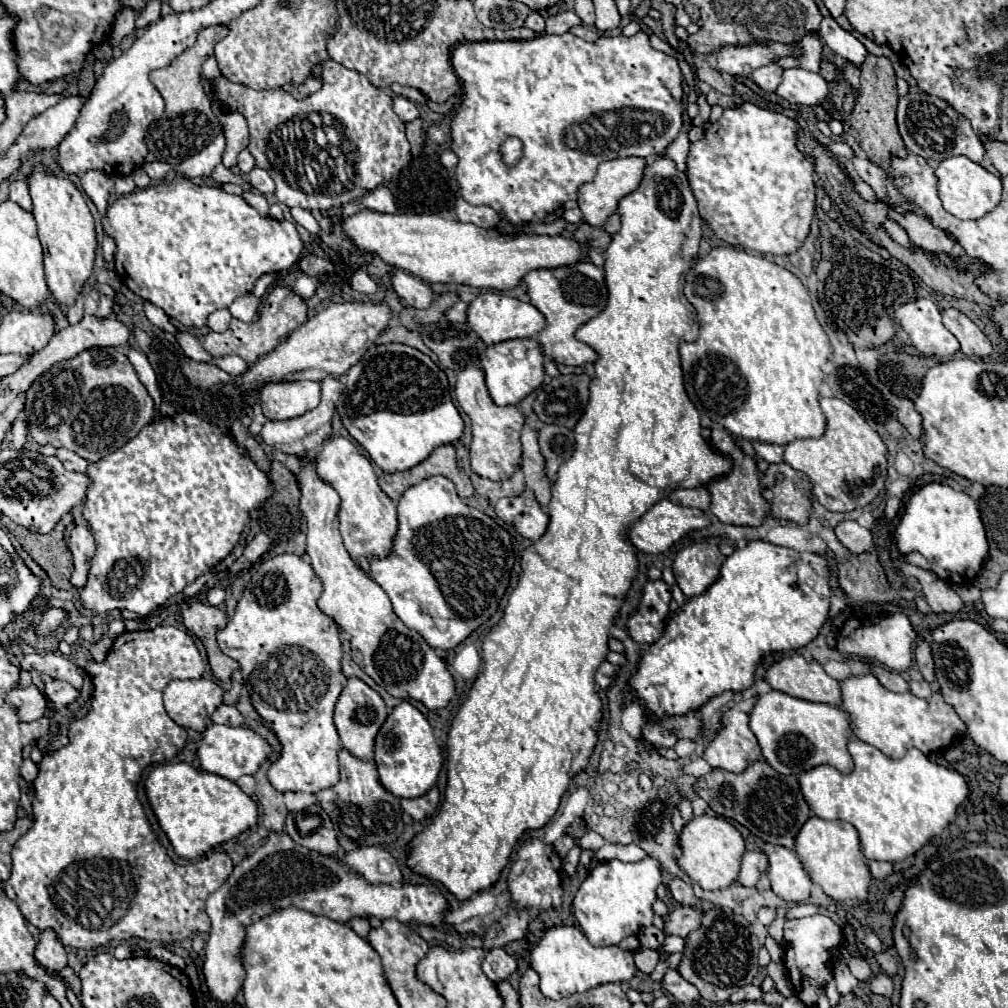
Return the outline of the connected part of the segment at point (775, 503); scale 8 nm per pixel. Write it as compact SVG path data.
M769 464L761 486L763 498L771 506L771 516L777 520L789 520L799 526L807 524L811 514L811 500L809 490L803 484L799 490L795 488L795 480L799 472L787 468L787 464Z

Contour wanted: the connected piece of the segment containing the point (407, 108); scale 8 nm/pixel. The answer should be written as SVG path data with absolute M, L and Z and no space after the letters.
M393 94L393 110L403 122L411 122L411 120L415 120L419 116L417 106L411 100L407 100L403 96L397 96L397 94Z

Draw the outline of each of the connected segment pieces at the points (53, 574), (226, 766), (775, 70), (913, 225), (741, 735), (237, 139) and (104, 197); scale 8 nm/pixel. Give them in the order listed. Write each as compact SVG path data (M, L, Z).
M1 516L1 522L5 528L21 542L21 546L33 556L33 560L49 574L53 586L61 590L69 590L69 576L73 572L73 556L65 544L63 538L63 524L57 524L57 528L51 534L37 534L25 528L19 528L19 524L5 520Z
M211 724L199 740L197 746L197 768L209 774L217 774L229 780L237 780L245 774L255 774L257 768L261 766L261 762L269 756L271 746L255 732L251 732L249 728L233 728L233 726L219 726L219 724Z
M767 64L767 66L761 66L753 72L753 80L759 88L763 88L765 92L775 92L777 86L779 86L779 80L781 80L781 66L777 64Z
M889 208L889 218L895 220L909 234L909 238L915 246L925 248L929 252L949 252L955 244L955 240L947 232L939 230L937 226L933 226L931 222L927 222L919 216L913 216L907 210Z
M727 710L721 718L717 736L707 744L703 758L713 766L729 772L743 772L747 764L761 758L759 744L747 726L747 714Z
M227 112L219 116L221 132L225 134L225 152L223 152L223 166L233 168L237 164L237 154L247 148L247 122L237 112Z
M87 170L81 174L81 186L85 194L93 200L99 212L105 212L109 204L109 192L113 188L113 176L107 176L99 170Z

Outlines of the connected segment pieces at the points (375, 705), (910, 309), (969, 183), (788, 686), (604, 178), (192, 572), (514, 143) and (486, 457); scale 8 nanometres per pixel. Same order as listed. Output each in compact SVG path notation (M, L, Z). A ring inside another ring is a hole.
M353 676L347 678L347 684L335 706L335 726L343 742L343 748L347 748L357 758L373 760L373 742L385 718L387 718L387 706L381 700L381 696L375 690L371 690L363 680Z
M911 298L903 302L893 322L907 332L909 344L925 356L953 356L959 350L957 338L943 326L941 310L933 298Z
M953 156L953 158L939 162L935 176L937 176L937 194L943 202L943 208L957 218L963 218L963 220L979 218L979 216L985 216L987 212L991 212L995 208L995 204L999 204L1001 178L987 172L979 164L971 162L967 156Z
M787 654L767 668L765 680L771 684L773 690L785 692L789 696L807 702L841 706L839 682L831 678L813 658L805 658L801 654Z
M617 158L617 160L607 160L603 164L599 164L595 178L591 182L585 182L579 186L577 202L583 212L583 220L589 226L603 226L605 220L615 212L617 202L623 196L631 194L639 186L639 180L643 176L643 168L645 168L643 158Z
M187 412L171 416L171 418L163 416L161 420L155 420L149 426L141 428L139 434L135 438L131 438L125 446L121 446L119 450L107 454L103 460L91 462L89 468L87 468L87 476L91 478L91 486L87 490L83 516L89 522L89 528L91 528L91 534L95 538L97 550L95 550L91 562L89 562L89 578L87 578L87 584L81 588L79 602L81 602L83 608L93 610L97 614L105 614L105 612L111 612L111 610L121 610L121 608L127 608L127 610L131 610L131 612L135 612L139 616L147 616L149 612L153 612L169 596L181 592L187 584L195 582L197 576L209 572L215 564L225 560L229 556L229 552L233 550L233 546L239 542L243 526L245 526L245 520L249 518L249 512L259 508L263 504L263 500L269 498L271 492L273 492L269 478L261 470L257 470L257 466L247 458L245 450L241 450L233 442L233 438L231 438L231 434L227 430L211 426L209 422L201 420L199 416L187 414Z
M515 138L507 140L503 144L503 148L501 148L501 154L503 154L505 164L515 164L521 158L521 144L519 144L519 140L515 140Z
M475 366L465 368L457 376L455 398L457 398L459 408L471 420L471 430L473 430L473 440L471 440L471 446L469 446L471 470L475 474L479 474L481 478L489 478L493 482L509 480L521 464L519 434L521 434L523 424L525 424L523 414L515 406L503 406L503 408L495 406L493 400L489 398L489 392L487 392L487 386L485 386L485 380L483 380L483 372Z

